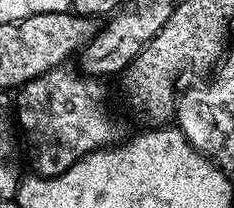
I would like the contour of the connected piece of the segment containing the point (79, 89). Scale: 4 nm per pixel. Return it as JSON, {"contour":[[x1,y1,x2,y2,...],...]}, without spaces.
{"contour":[[63,64,57,66,55,70,36,76,17,91,18,98,16,94,16,122,24,135,25,149,26,146,30,149,29,169,31,166,30,170,35,175,44,178,60,176,86,154,119,141,118,126,106,115,106,90,101,86,103,83,77,69,69,70,68,67,69,65]]}

